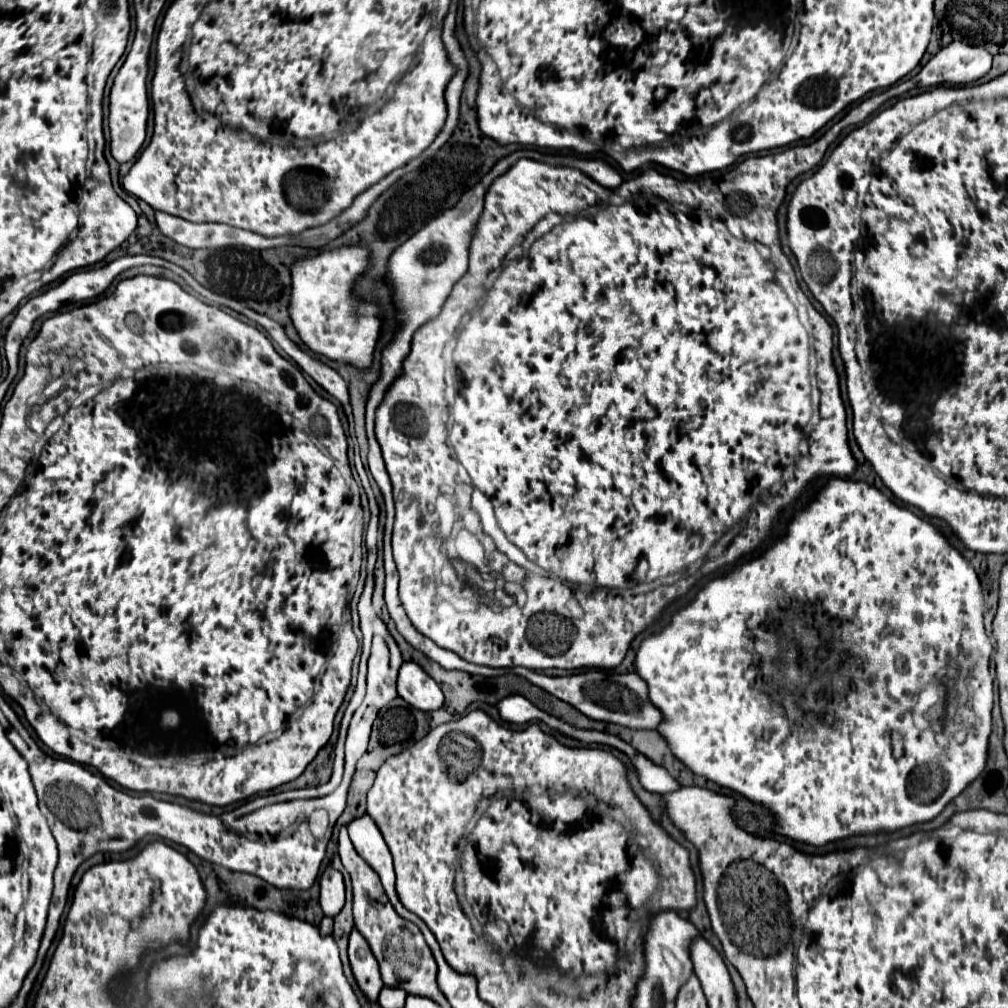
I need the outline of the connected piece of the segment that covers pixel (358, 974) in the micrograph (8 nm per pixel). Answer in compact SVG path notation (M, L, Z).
M356 927L350 933L348 957L350 957L350 965L352 965L352 971L354 971L358 987L362 989L362 993L370 1001L376 1001L380 989L384 987L384 983L380 979L376 957L372 955L366 939L360 935L360 931L356 931Z

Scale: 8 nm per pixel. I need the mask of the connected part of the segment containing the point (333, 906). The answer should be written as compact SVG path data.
M326 867L320 877L320 907L326 917L334 917L344 907L344 879L342 873Z

